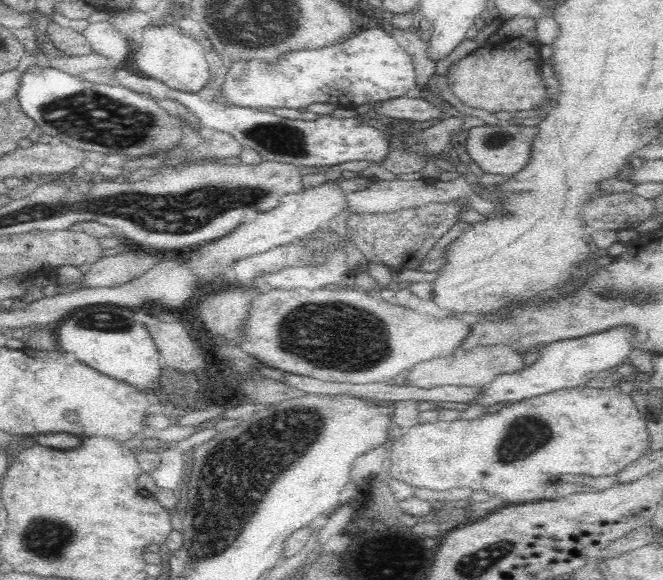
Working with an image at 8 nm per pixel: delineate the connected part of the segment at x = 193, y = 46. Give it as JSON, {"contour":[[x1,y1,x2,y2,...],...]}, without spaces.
{"contour":[[173,24,149,25,144,28,143,42,132,54,132,64,146,77,156,79,166,86,196,93,210,78,211,55,199,41,197,32,188,33]]}

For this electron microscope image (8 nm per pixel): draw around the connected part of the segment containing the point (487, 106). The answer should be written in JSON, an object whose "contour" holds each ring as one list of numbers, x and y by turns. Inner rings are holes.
{"contour":[[525,16,505,19,496,34,490,36,480,48,450,67,448,88,464,105,493,115,501,111,516,113,536,109,548,99,540,84,540,77,536,74,536,71,540,72,542,64,538,60,541,45,534,32,534,20]]}

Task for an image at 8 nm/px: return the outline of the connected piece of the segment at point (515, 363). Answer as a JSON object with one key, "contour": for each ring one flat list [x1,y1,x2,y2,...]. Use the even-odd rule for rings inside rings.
{"contour":[[478,346,472,351,456,351,450,357,441,357,427,362,420,362,410,371,406,372,405,386,415,386,416,388,440,388,442,386,470,386,481,390,484,386,488,386,490,382,494,382,494,378,502,376,502,374,512,374,523,370,524,356,520,356,514,348,509,346]]}

